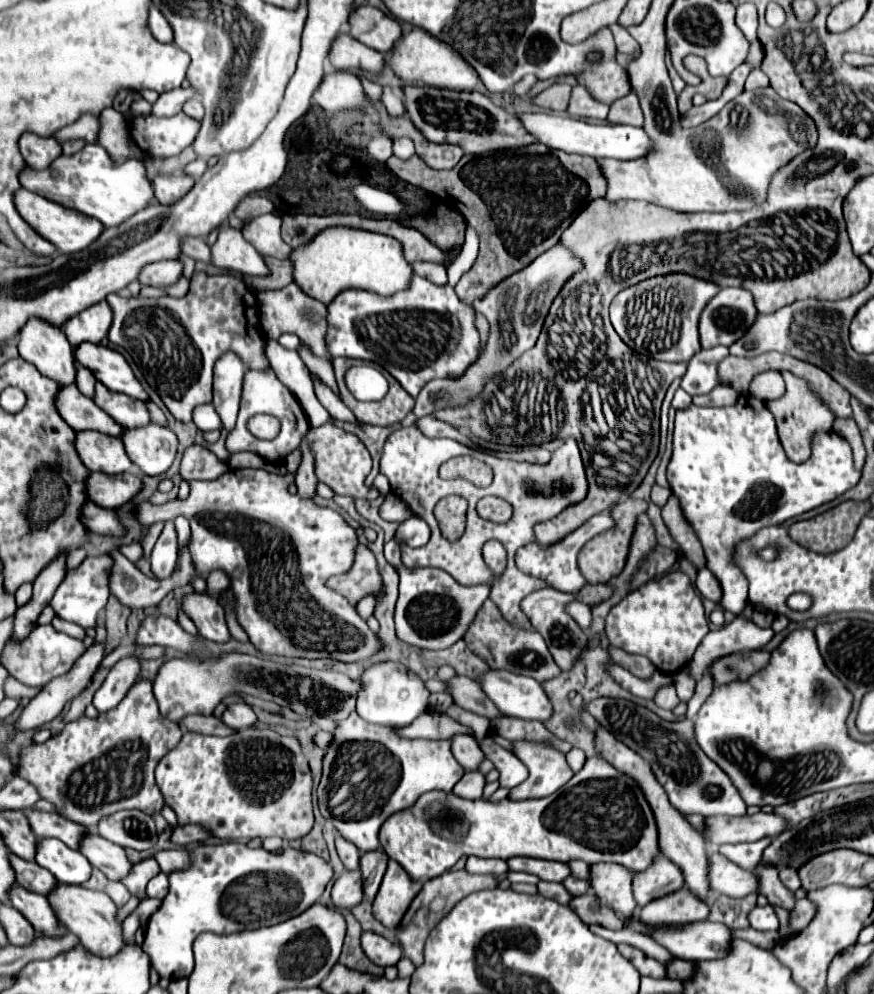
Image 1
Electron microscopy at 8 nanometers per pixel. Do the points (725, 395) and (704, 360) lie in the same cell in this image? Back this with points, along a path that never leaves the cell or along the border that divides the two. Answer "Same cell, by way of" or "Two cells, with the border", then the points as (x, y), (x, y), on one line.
Two cells, with the border (692, 398), (697, 395), (706, 395), (707, 393), (710, 393), (717, 385), (720, 384)

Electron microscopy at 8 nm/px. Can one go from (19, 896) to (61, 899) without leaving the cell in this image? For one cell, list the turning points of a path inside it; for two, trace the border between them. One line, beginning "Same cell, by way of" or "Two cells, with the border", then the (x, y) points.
Two cells, with the border (46, 896), (46, 898), (50, 901), (51, 909), (54, 909), (55, 915), (57, 915), (58, 917), (59, 923), (64, 924), (66, 932)

